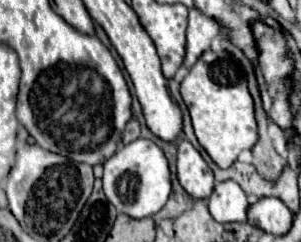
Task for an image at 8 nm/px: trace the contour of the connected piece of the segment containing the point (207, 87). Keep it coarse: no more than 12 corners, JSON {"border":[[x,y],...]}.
{"border":[[207,50],[181,82],[219,168],[257,142],[247,76]]}

